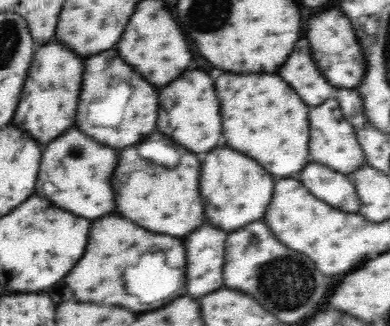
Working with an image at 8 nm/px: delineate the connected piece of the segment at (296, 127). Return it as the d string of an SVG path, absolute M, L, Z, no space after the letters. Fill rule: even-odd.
M226 73L216 79L216 91L224 115L224 137L230 147L244 151L244 155L252 155L252 159L264 163L268 173L280 177L290 177L308 165L308 105L286 81L282 81L282 77L268 73Z

